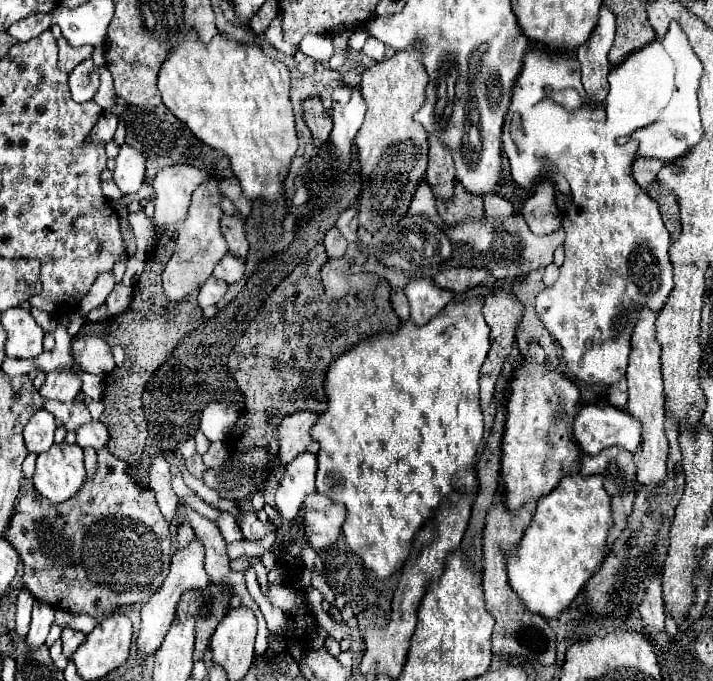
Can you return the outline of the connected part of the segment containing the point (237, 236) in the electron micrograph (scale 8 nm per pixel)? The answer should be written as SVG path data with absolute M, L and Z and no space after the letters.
M223 214L221 216L221 232L229 244L229 250L233 254L241 254L241 258L247 258L249 242L245 238L243 224L245 220L241 218L241 214Z

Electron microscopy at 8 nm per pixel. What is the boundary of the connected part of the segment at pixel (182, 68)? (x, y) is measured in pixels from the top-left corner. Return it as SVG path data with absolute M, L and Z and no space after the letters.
M189 34L187 42L183 42L179 50L173 50L167 56L167 62L163 62L157 86L163 94L163 104L185 122L201 142L221 150L229 158L245 198L251 202L265 200L267 204L273 204L285 194L285 178L297 152L297 132L289 100L289 70L281 60L271 60L259 46L239 44L225 34L217 34L207 46Z

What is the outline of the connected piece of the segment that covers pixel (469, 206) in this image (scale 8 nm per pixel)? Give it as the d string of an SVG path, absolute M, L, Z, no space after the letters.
M457 182L451 202L437 202L437 212L447 226L459 226L465 220L483 218L483 200L479 196L467 194L467 190Z

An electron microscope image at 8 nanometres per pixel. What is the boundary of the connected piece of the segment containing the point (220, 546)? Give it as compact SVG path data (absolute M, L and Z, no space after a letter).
M181 506L181 508L179 508L179 512L181 512L183 520L189 520L189 522L191 522L191 526L193 526L195 534L201 538L201 542L203 542L203 546L205 546L205 570L207 570L209 578L211 578L213 582L223 582L223 584L227 584L227 586L229 586L229 588L231 588L231 590L233 590L237 596L241 596L241 606L249 608L249 610L255 614L255 618L257 618L257 624L259 624L257 638L255 638L255 654L257 654L257 656L265 654L265 650L267 650L267 638L269 638L269 634L271 634L271 632L269 632L269 628L267 628L267 624L265 624L265 618L263 618L263 614L261 614L259 606L255 604L255 600L253 600L253 598L251 598L251 594L247 592L247 586L245 586L243 572L233 572L233 570L229 568L227 544L225 544L225 540L223 540L221 532L219 532L217 524L215 524L215 522L211 522L211 520L207 520L207 518L203 518L201 514L197 514L195 510L191 510L191 508L187 508L187 506Z

